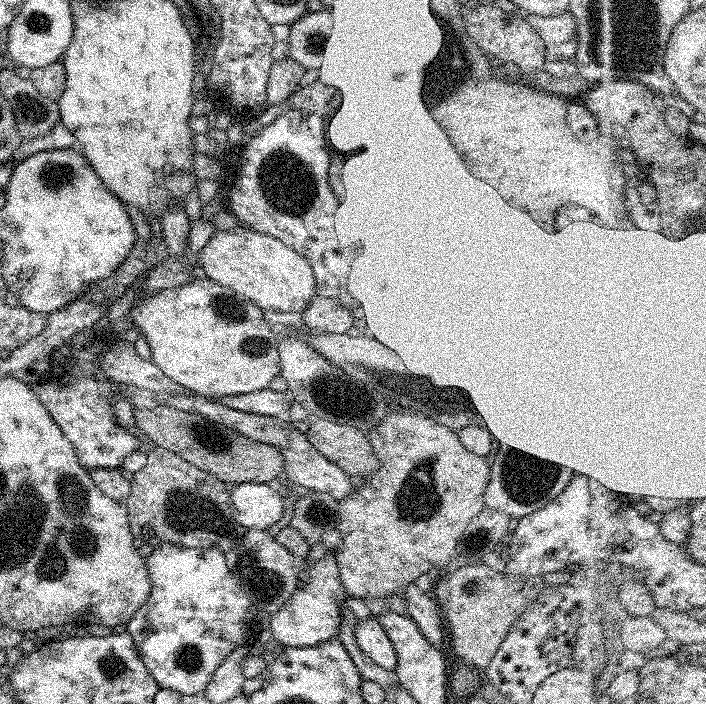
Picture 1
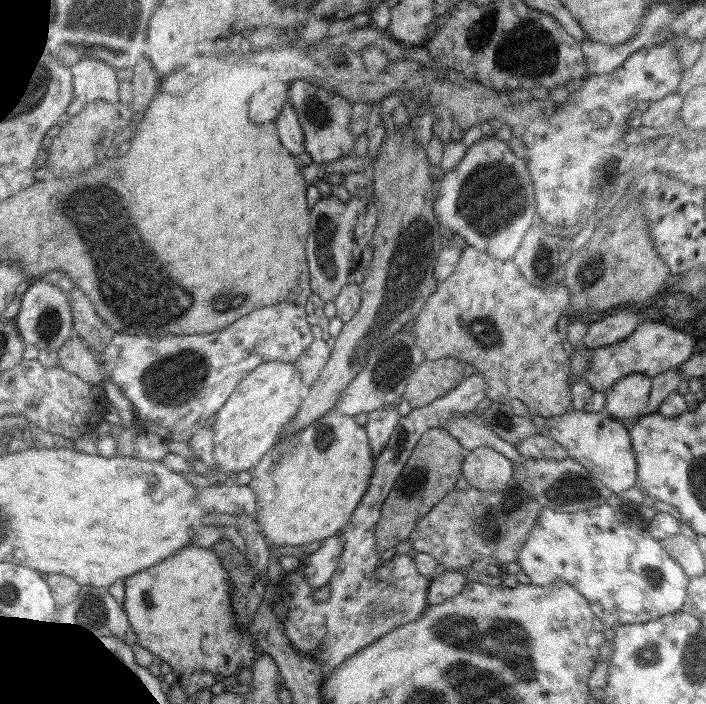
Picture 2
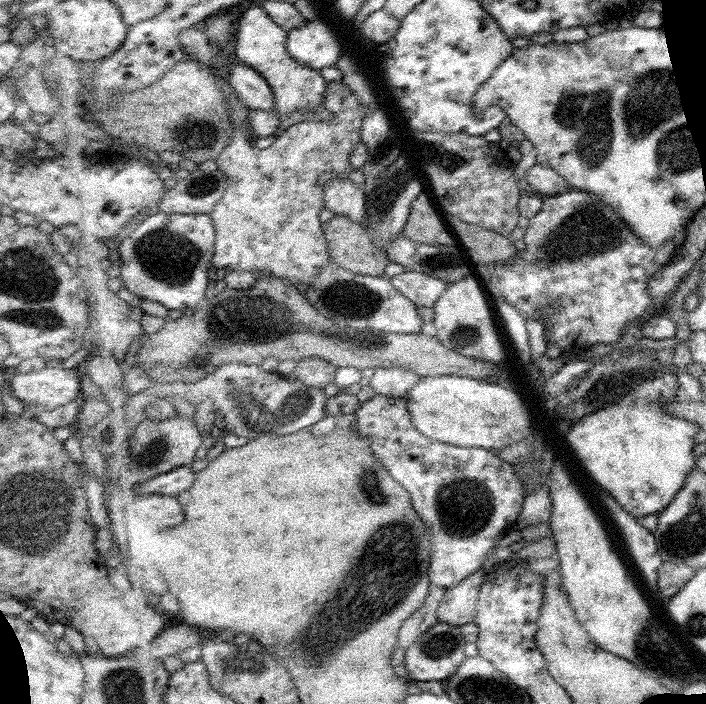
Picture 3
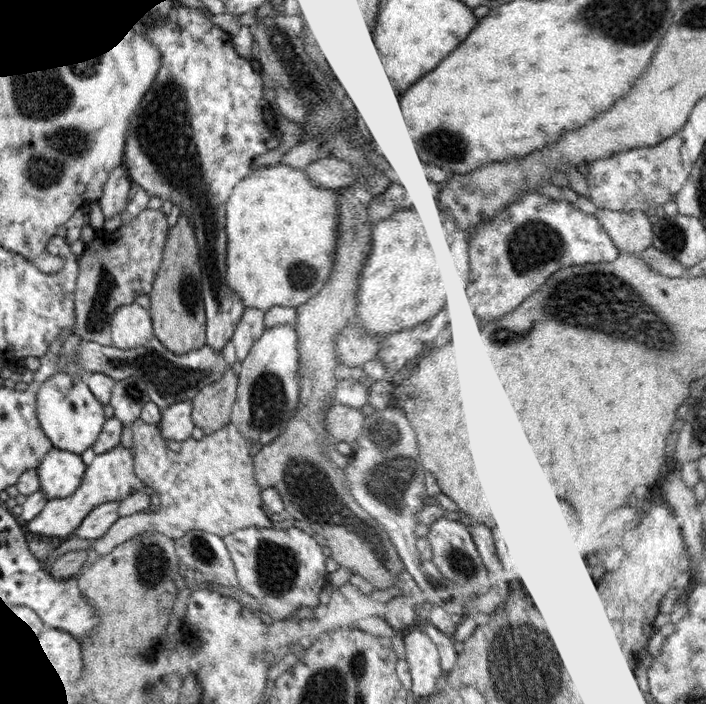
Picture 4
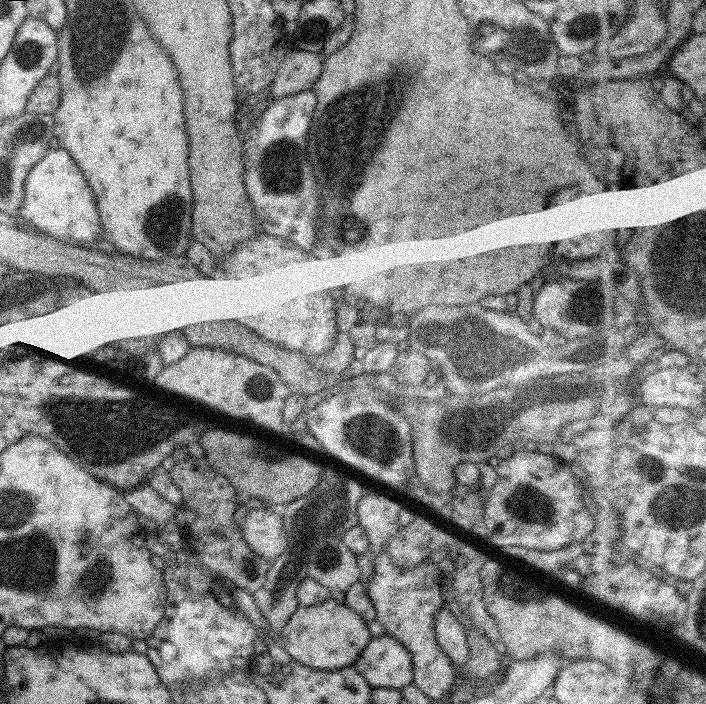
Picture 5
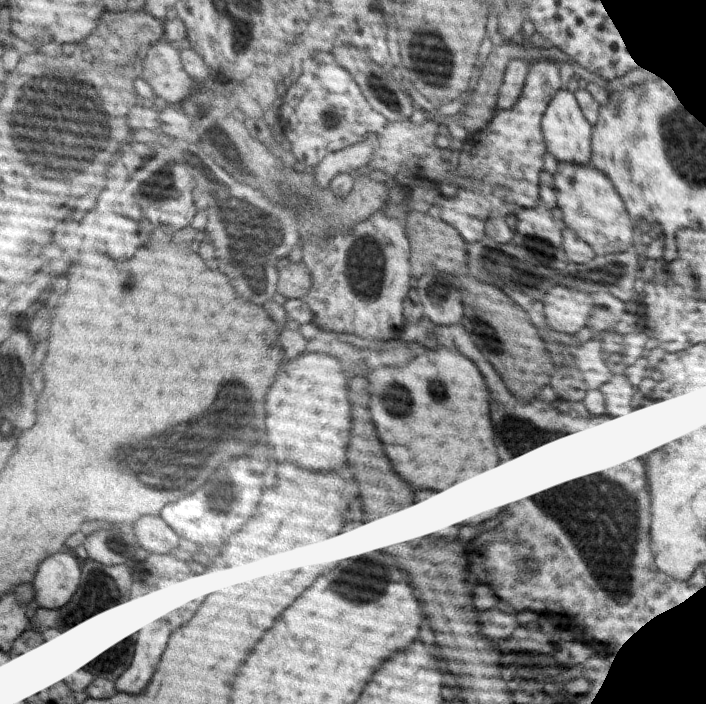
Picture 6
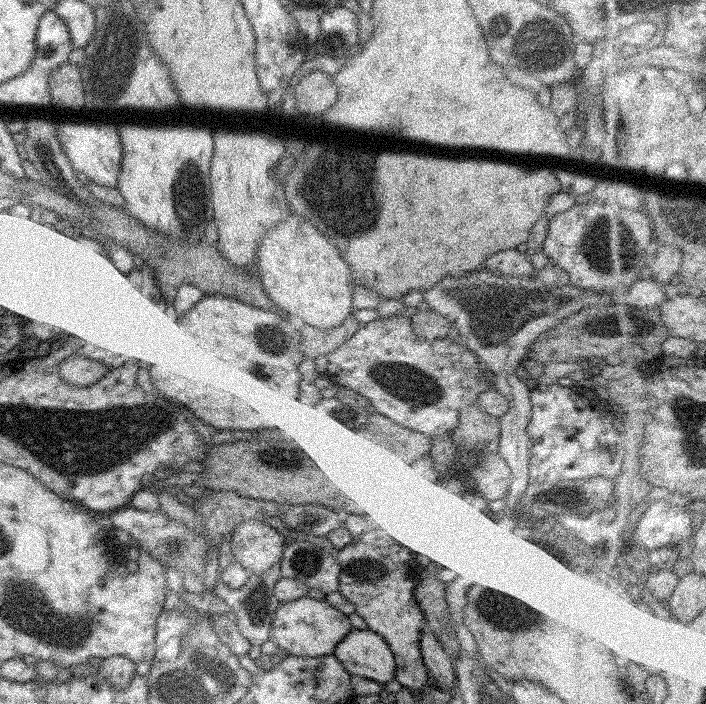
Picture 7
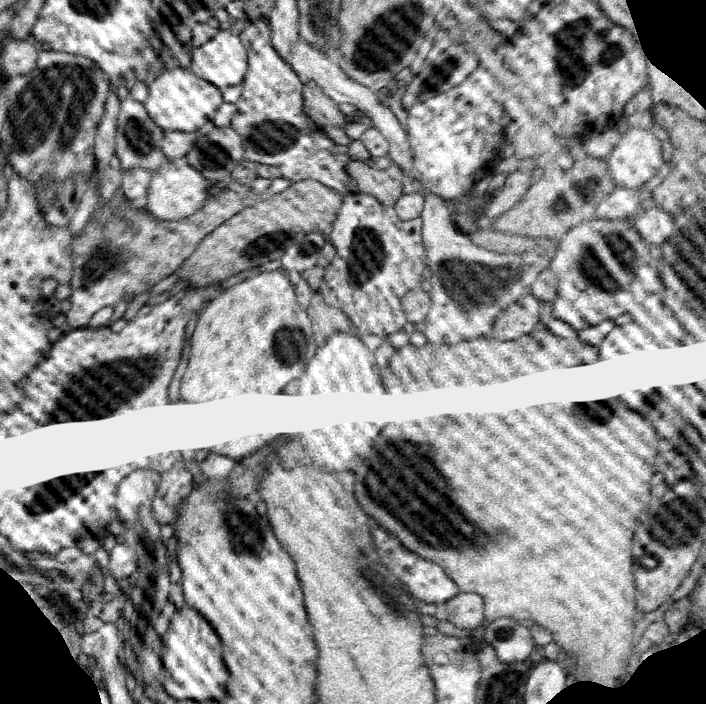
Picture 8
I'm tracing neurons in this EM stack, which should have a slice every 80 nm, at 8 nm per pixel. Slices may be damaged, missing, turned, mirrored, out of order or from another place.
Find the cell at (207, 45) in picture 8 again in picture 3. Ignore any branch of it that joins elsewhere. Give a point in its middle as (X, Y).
(318, 43)

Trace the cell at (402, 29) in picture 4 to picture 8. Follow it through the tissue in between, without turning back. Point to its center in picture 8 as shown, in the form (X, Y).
(191, 664)

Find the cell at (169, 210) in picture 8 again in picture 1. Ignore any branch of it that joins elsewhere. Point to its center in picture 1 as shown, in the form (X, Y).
(256, 505)

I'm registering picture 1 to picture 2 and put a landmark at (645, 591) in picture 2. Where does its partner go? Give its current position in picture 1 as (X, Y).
(173, 654)

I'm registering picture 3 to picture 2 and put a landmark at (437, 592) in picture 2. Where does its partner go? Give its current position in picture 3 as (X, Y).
(559, 189)

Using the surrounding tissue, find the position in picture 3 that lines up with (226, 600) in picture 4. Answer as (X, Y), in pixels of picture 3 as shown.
(136, 197)

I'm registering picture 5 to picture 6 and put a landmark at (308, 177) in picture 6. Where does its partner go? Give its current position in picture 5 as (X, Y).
(494, 448)

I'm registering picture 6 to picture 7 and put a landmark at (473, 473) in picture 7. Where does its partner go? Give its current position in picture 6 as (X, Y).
(411, 161)

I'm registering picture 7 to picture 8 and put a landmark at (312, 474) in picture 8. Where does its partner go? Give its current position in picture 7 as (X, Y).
(262, 244)

